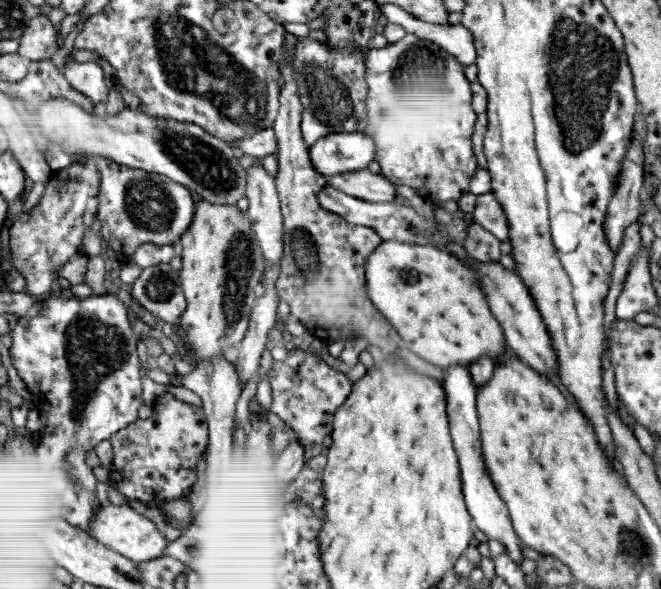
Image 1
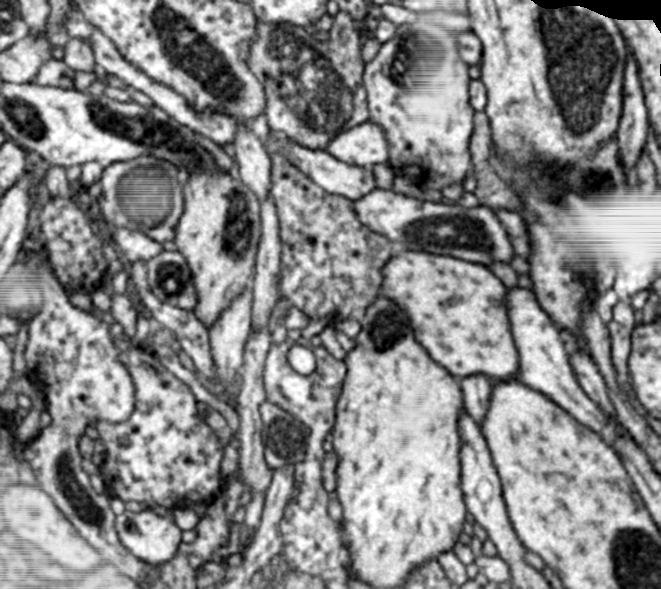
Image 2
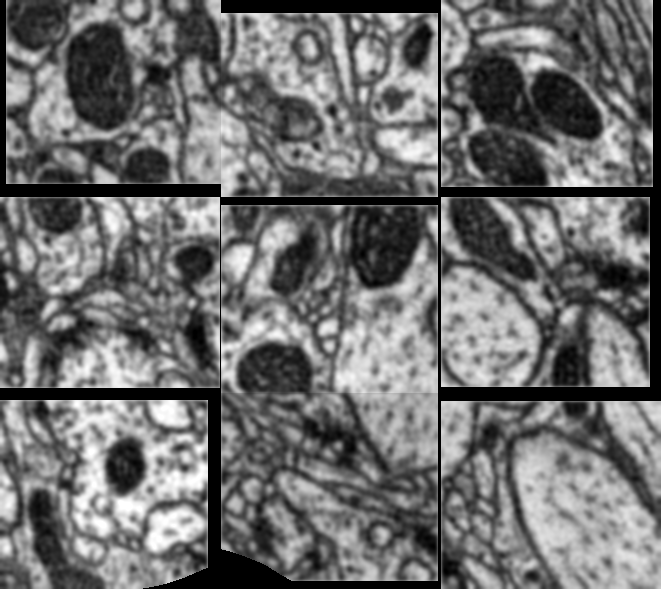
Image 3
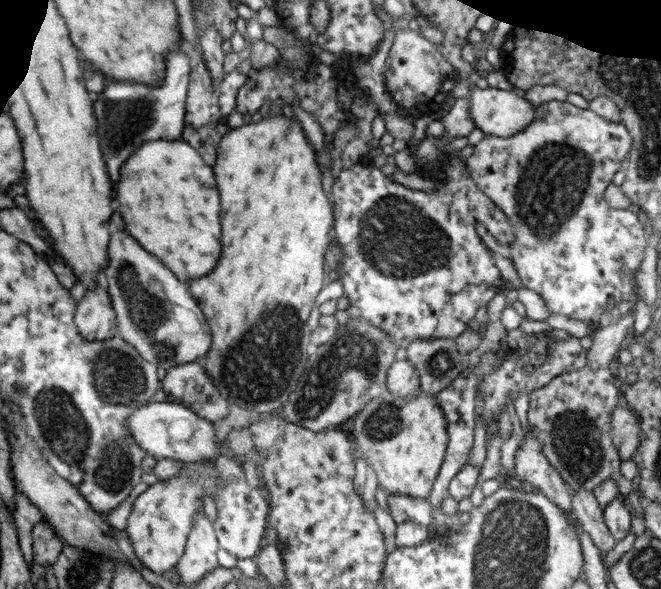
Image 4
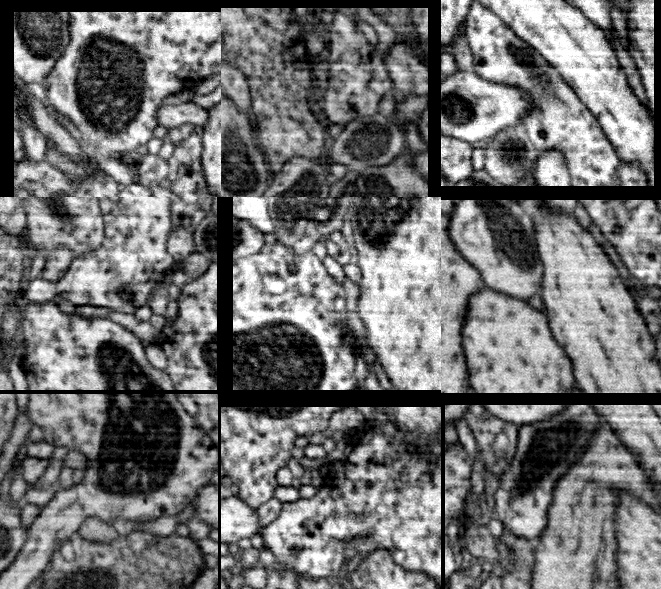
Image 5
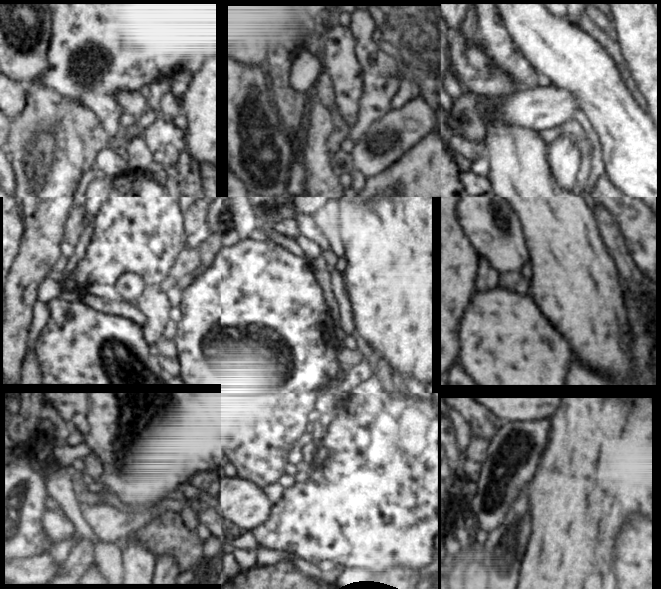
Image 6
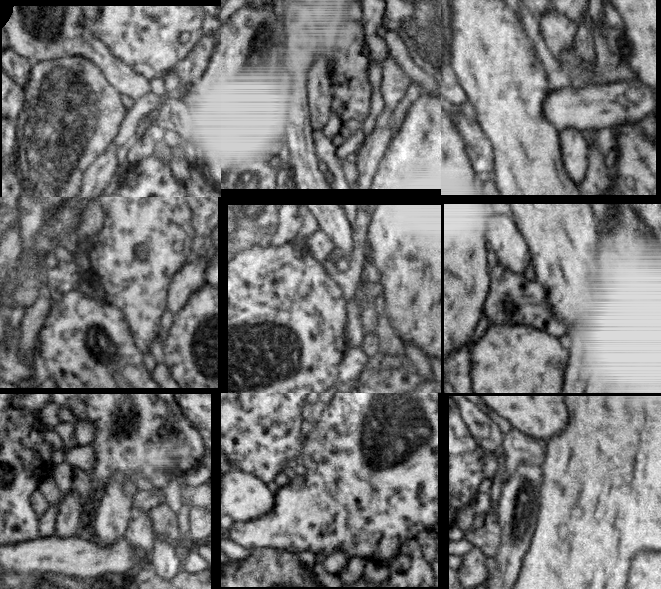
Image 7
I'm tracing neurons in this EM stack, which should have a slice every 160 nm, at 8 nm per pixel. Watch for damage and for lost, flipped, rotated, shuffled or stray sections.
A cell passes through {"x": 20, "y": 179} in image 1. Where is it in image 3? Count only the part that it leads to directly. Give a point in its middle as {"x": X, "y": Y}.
{"x": 14, "y": 142}

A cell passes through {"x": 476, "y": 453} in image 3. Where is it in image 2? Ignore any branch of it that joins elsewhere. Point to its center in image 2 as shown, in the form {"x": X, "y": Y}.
{"x": 476, "y": 390}

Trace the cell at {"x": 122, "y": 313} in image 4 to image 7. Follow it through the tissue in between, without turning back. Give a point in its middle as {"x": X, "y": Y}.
{"x": 502, "y": 236}

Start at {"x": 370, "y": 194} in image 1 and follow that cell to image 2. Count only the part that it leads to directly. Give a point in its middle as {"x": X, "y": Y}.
{"x": 337, "y": 177}

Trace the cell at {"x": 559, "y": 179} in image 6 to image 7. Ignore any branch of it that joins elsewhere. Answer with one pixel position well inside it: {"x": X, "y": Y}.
{"x": 574, "y": 152}

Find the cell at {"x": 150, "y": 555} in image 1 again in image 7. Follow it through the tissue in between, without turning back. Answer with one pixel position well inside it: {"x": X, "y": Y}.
{"x": 245, "y": 497}

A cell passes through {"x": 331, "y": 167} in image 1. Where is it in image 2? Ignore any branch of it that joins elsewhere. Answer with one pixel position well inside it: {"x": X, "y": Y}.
{"x": 366, "y": 145}

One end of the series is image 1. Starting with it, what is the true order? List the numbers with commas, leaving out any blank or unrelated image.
1, 2, 3, 4, 5, 6, 7

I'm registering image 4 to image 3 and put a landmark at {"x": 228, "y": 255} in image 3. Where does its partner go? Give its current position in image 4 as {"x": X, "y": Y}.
{"x": 415, "y": 364}

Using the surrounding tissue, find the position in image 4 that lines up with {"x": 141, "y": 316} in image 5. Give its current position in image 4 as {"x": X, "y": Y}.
{"x": 518, "y": 313}

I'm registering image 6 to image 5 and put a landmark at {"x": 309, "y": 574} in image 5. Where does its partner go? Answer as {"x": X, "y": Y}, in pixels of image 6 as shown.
{"x": 306, "y": 559}

